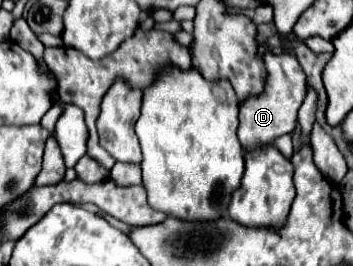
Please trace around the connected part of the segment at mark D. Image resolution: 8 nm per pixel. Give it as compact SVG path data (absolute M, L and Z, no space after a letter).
M266 51L262 55L266 77L264 77L264 93L258 93L256 97L246 97L240 103L240 127L238 127L238 139L244 149L252 149L256 145L272 143L278 135L292 133L296 127L296 115L304 101L304 93L308 91L306 75L292 51L284 51L280 55Z

